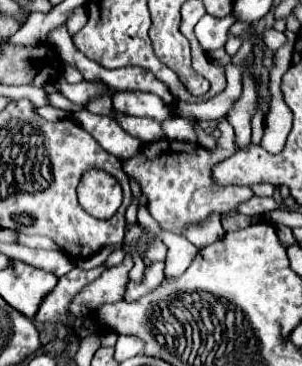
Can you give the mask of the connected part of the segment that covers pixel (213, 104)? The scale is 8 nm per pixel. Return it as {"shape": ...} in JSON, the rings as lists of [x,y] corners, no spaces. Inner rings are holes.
{"shape":[[[227,64],[227,88],[209,98],[207,102],[199,102],[199,104],[187,104],[187,102],[175,102],[175,116],[187,118],[193,116],[199,122],[203,120],[219,120],[223,118],[231,106],[237,102],[237,98],[241,96],[241,72],[243,68],[235,66],[235,64]]]}

